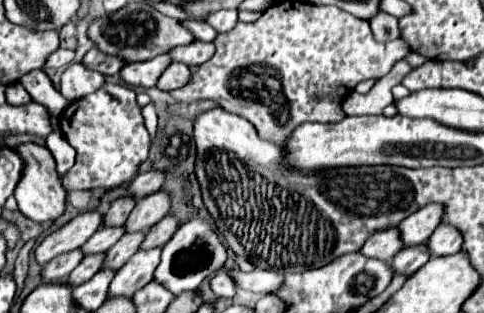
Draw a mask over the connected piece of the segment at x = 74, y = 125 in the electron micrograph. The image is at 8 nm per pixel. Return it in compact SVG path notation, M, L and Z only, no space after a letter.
M106 82L102 88L96 92L74 100L58 118L60 130L64 138L70 142L70 146L76 150L76 164L62 176L64 188L70 190L94 190L94 188L104 188L104 190L114 190L128 182L128 174L136 174L138 166L148 158L150 150L150 134L144 126L142 118L142 108L136 102L136 92L130 86L124 84L110 84Z

